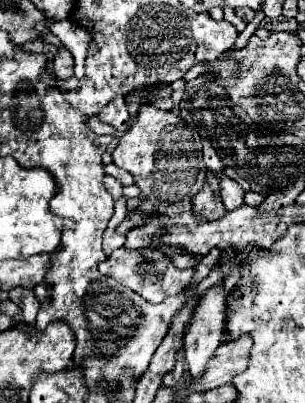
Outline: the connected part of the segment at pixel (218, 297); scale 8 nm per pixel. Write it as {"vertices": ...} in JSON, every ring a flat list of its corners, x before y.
{"vertices":[[221,281,211,287,203,297,201,303,193,315,193,321,185,333,185,355,187,355,187,367,189,367,189,375,193,381,199,381,207,369,209,359,213,357,215,349,223,343,225,335,223,335,223,317,225,317,225,293,221,291]]}

